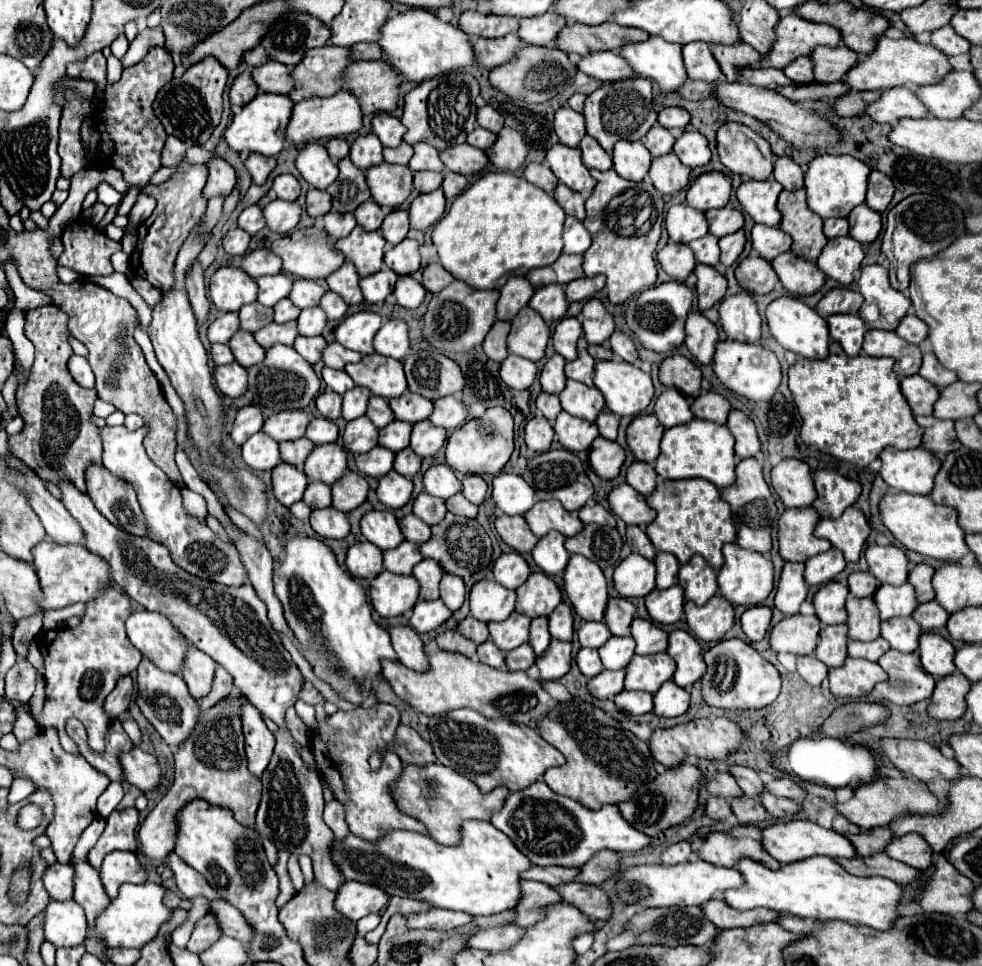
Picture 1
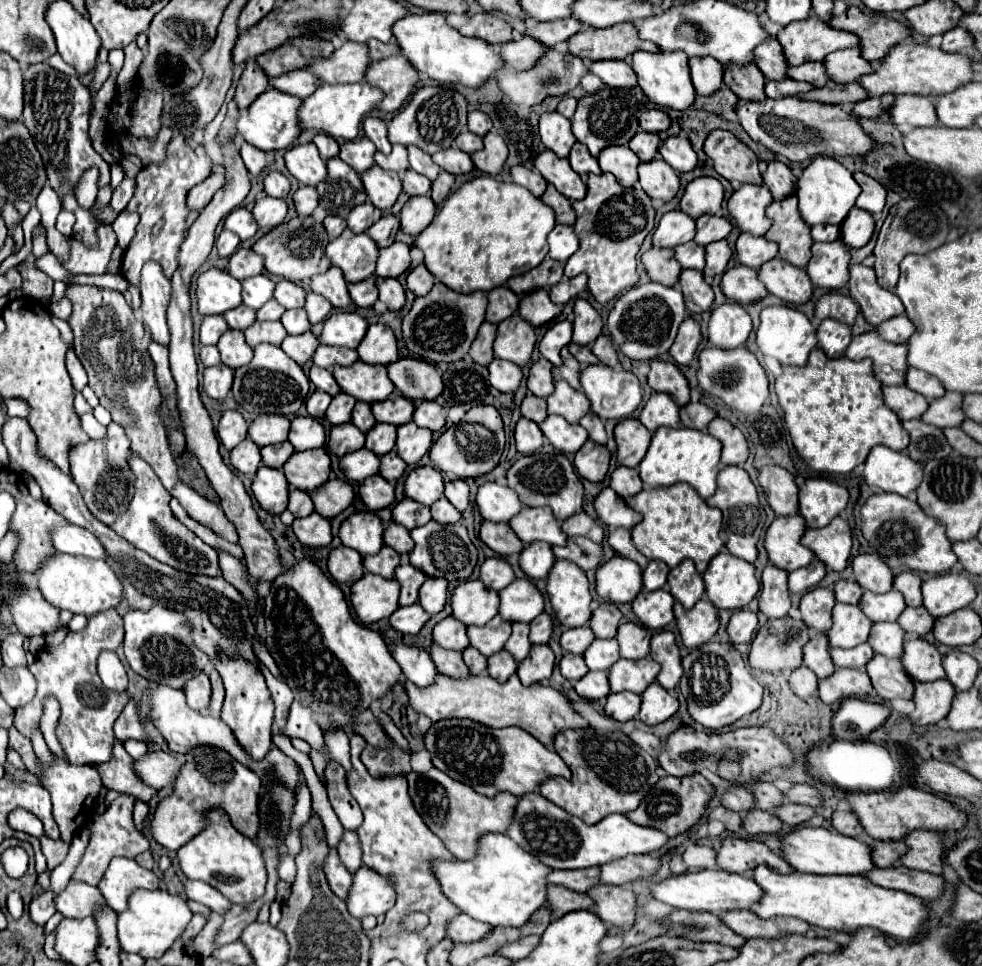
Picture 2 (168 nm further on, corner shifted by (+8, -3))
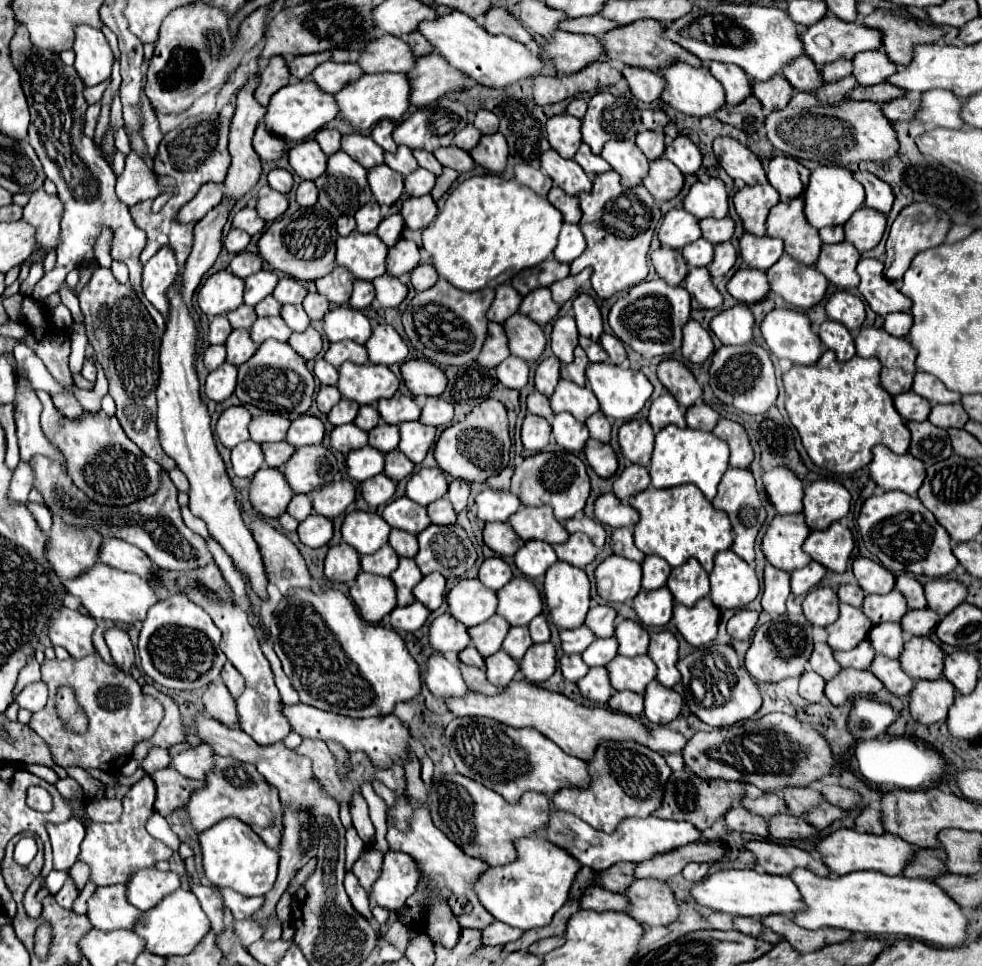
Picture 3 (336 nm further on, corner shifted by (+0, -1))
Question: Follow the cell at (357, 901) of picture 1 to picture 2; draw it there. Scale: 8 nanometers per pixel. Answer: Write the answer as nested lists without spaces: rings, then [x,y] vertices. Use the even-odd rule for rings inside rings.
[[[361,866],[353,874],[353,884],[345,904],[349,914],[355,918],[379,916],[395,904],[395,890],[387,878],[367,866]]]

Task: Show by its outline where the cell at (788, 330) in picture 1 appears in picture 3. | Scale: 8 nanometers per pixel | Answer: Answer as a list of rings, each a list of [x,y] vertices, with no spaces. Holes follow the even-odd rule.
[[[769,312],[761,322],[761,334],[777,358],[789,358],[793,364],[815,364],[821,356],[821,340],[801,312]]]

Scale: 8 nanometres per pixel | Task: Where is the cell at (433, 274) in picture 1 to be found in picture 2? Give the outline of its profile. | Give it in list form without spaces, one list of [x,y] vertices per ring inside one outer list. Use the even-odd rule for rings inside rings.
[[[421,264],[417,268],[413,268],[409,274],[407,274],[407,288],[415,294],[415,296],[425,296],[429,294],[429,290],[433,288],[433,274]]]

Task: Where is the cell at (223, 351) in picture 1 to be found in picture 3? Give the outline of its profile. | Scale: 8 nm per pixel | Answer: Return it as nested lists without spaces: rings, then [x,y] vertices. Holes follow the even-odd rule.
[[[207,346],[203,352],[203,364],[207,370],[217,370],[225,362],[225,346]]]

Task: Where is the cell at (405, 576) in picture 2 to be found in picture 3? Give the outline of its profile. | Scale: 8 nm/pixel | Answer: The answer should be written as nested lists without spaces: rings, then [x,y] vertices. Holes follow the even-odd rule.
[[[399,558],[397,570],[391,574],[391,580],[397,588],[397,606],[409,606],[415,602],[411,590],[417,582],[421,582],[421,578],[423,578],[423,574],[421,574],[421,570],[417,570],[415,560]]]

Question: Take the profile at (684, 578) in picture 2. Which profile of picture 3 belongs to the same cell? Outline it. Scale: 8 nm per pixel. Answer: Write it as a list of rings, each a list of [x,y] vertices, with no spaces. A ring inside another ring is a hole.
[[[689,558],[685,564],[671,570],[667,588],[677,602],[693,606],[699,598],[709,594],[709,576],[695,558]]]

